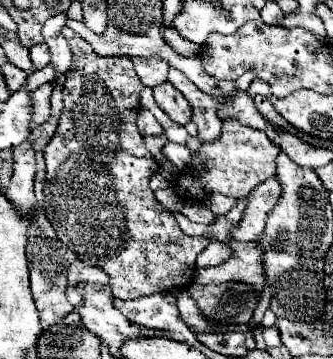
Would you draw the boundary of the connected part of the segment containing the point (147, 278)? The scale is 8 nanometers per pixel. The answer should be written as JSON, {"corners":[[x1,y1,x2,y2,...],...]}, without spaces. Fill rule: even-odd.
{"corners":[[63,27,63,37,67,39,71,51,73,51,73,65,67,73,67,79,65,79,65,85,63,85,63,101,65,101,65,107,63,107,63,115,59,119,59,127,57,127,57,133,55,137,49,141,49,145,43,149,45,153,45,163,47,163,47,175,45,175,45,203,43,203,43,209,45,209,45,215,47,219,51,221,51,225,55,227,57,231,57,237,61,243,65,243,75,255,79,261,83,263,89,263,89,265,95,265,95,267,101,267,107,275,109,275,109,287,113,291,113,297,117,299,137,299,137,297,143,297,143,295,153,295,153,293,169,293,169,291,175,291,175,289,183,289,185,285,193,283,193,275,195,275,195,257,209,245,209,239,207,237,189,237,185,235,179,225,175,223,175,217,161,207,161,203,154,197,154,192,149,187,149,177,157,172,159,169,158,163,149,155,149,151,145,149,145,143,143,143,143,137,137,129,137,115,139,115,139,95,143,91,143,83,139,81,139,77,135,75,135,69,133,69,133,63,131,59,127,57,101,57,97,55,91,45,79,37,75,31,71,31,69,27],[129,193,137,193,135,199,131,199]]}

